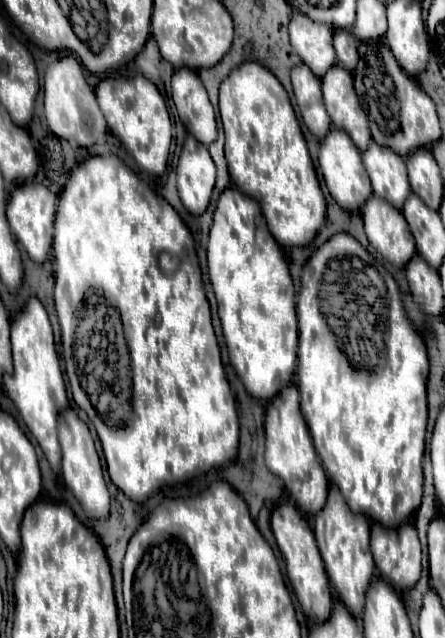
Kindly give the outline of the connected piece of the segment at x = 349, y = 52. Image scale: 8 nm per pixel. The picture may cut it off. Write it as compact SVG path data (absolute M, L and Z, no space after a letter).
M335 32L333 34L333 48L337 52L337 64L345 70L355 70L359 54L357 54L357 42L349 32Z

